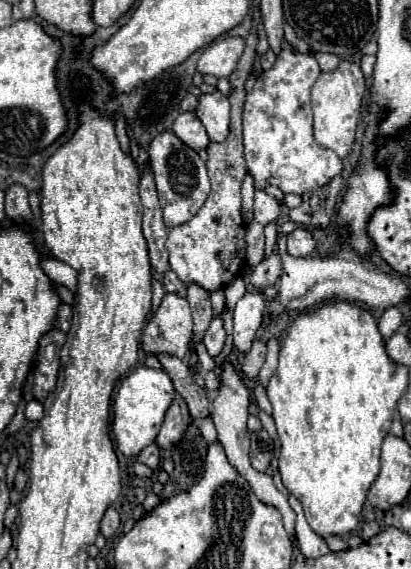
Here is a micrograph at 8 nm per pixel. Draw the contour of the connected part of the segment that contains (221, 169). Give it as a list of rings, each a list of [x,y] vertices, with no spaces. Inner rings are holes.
[[[252,30],[246,38],[246,50],[236,66],[236,70],[230,74],[230,104],[232,104],[232,120],[230,120],[230,134],[224,142],[210,142],[208,146],[208,176],[212,182],[212,190],[204,202],[204,206],[198,210],[198,214],[188,220],[186,224],[180,224],[168,232],[166,250],[170,252],[170,268],[178,274],[178,278],[184,284],[198,284],[204,290],[220,290],[230,280],[234,280],[242,266],[246,264],[246,226],[242,222],[242,202],[240,202],[240,186],[246,176],[244,170],[244,144],[242,144],[242,106],[244,106],[244,82],[248,74],[252,72],[254,56],[256,56],[256,44],[258,36]]]

